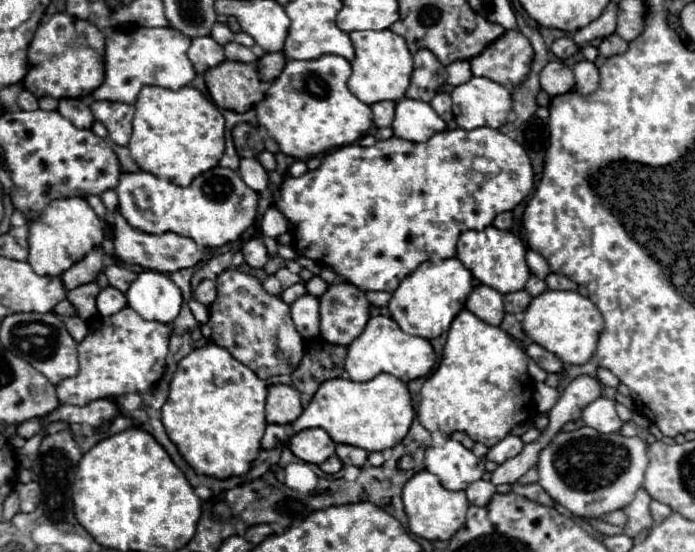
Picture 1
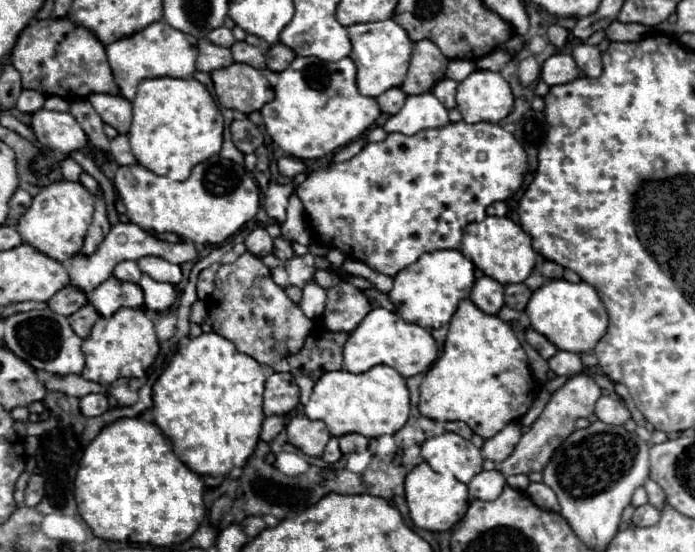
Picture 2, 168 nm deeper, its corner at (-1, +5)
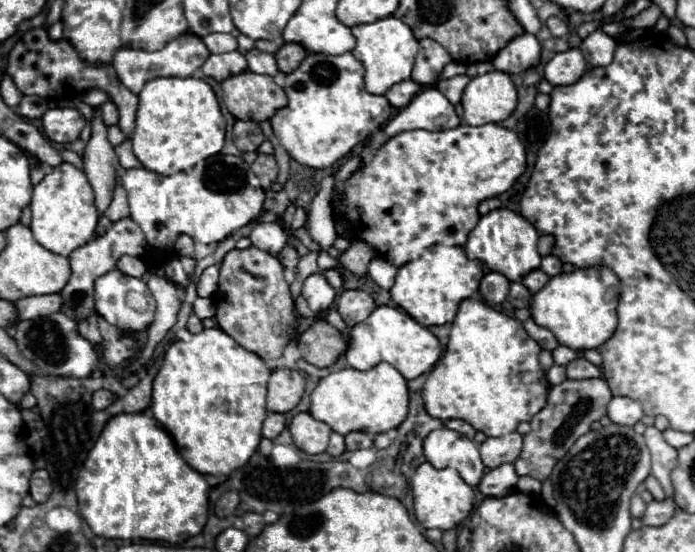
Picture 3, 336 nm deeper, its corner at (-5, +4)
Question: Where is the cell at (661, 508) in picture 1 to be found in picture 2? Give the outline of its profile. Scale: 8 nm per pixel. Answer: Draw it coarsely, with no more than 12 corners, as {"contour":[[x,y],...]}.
{"contour":[[653,480],[645,482],[649,504],[663,508],[665,494]]}

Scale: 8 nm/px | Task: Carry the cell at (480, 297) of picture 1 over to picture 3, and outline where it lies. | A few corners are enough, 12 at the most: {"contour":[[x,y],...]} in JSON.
{"contour":[[487,273],[479,293],[487,305],[505,301],[511,283],[501,273]]}

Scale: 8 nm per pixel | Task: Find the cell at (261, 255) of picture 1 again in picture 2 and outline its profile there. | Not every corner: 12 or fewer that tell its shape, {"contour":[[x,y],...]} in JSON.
{"contour":[[255,228],[245,246],[263,258],[273,252],[273,238],[265,228]]}

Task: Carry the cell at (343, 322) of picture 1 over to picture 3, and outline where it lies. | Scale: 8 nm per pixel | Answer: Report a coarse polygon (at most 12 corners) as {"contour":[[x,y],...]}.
{"contour":[[343,291],[337,311],[349,327],[375,309],[365,291]]}

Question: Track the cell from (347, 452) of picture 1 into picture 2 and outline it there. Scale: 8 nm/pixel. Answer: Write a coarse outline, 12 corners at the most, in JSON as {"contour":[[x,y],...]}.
{"contour":[[361,434],[339,438],[341,452],[363,452],[369,440]]}

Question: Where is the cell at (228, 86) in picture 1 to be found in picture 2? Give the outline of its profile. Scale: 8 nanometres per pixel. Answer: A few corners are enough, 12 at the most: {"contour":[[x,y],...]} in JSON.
{"contour":[[231,64],[211,74],[223,108],[251,114],[275,98],[261,70]]}

